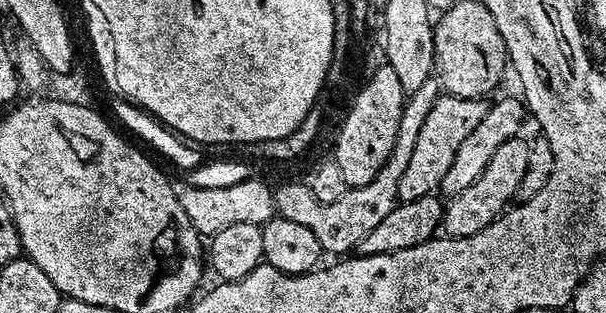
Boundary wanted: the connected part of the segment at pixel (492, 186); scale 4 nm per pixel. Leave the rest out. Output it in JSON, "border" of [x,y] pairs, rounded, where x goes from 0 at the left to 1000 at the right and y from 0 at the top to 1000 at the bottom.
{"border":[[[851,441],[828,460],[815,486],[814,505],[807,505],[807,530],[794,543],[794,569],[787,569],[787,581],[781,581],[774,607],[761,607],[736,642],[729,738],[739,757],[756,760],[784,754],[800,735],[800,722],[828,690],[838,655],[850,639],[853,594],[860,594],[860,569],[866,569],[866,530],[873,530],[873,457],[868,444]]]}

